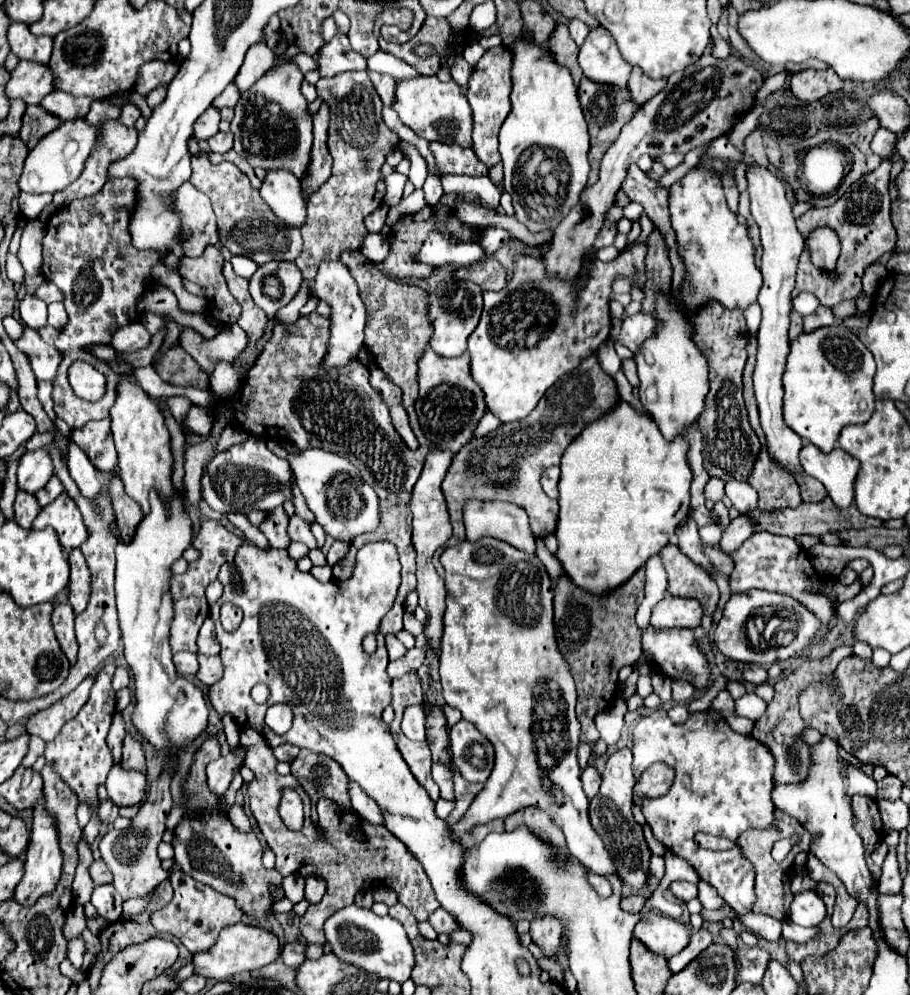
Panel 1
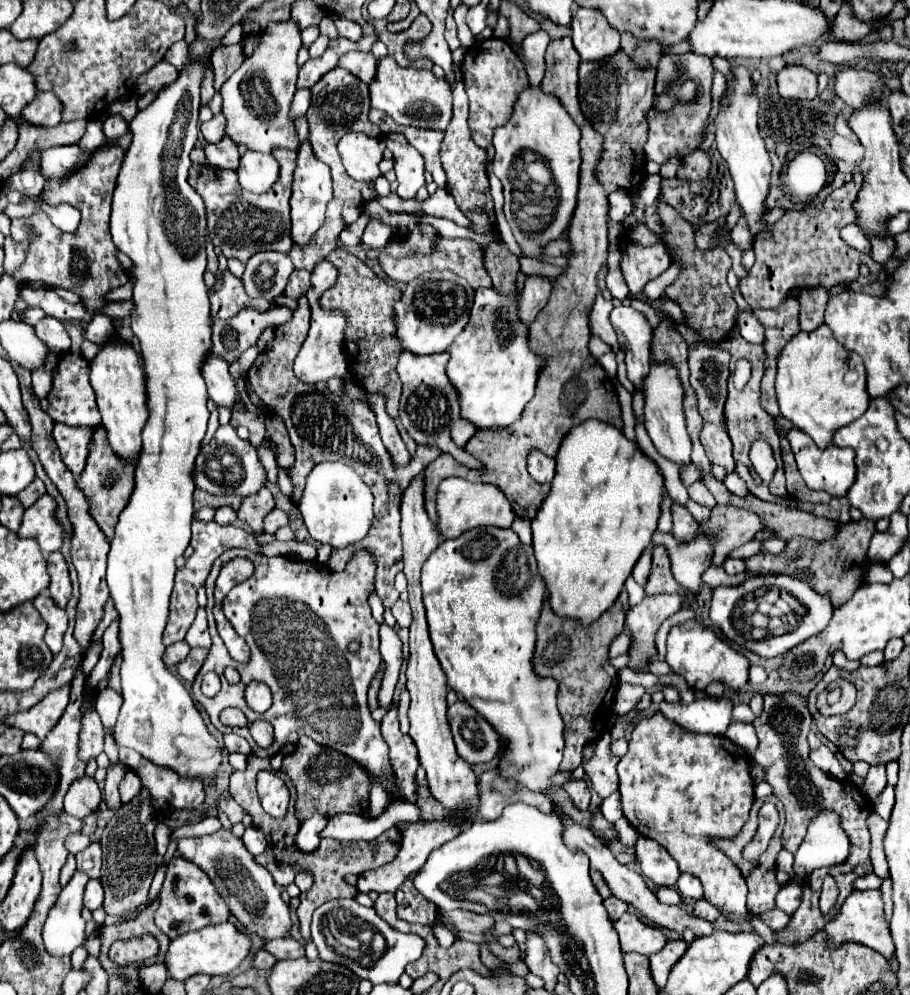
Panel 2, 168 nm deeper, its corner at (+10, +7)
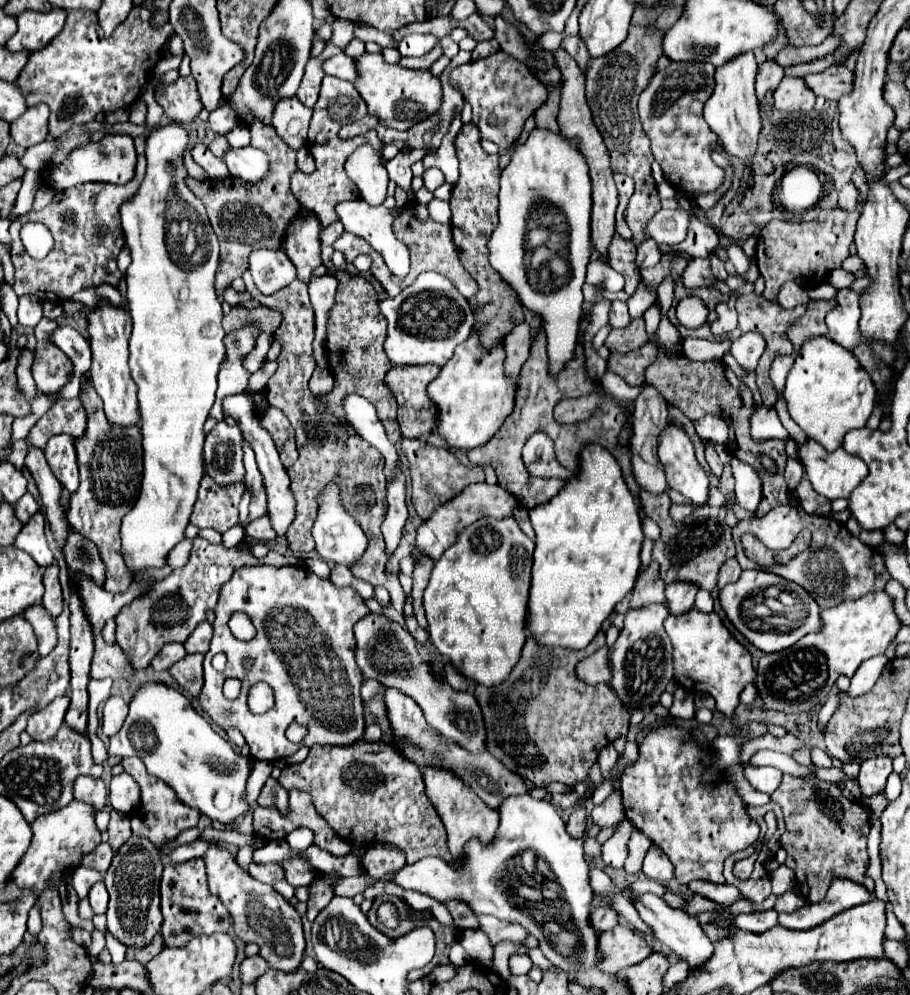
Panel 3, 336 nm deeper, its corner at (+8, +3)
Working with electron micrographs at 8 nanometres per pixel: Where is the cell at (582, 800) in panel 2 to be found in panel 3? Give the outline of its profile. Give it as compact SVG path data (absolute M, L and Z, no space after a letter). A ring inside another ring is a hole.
M577 805L577 807L571 811L571 817L569 817L569 821L567 821L567 831L569 831L569 835L573 835L573 837L581 837L583 831L585 831L585 825L587 825L585 805Z

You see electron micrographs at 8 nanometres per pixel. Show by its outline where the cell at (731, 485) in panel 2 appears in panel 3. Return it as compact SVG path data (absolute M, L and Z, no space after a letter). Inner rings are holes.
M733 459L731 461L733 467L733 477L735 477L735 495L737 495L737 503L747 509L747 511L755 511L759 505L759 477L755 473L755 469L751 469L749 465L745 465L743 461Z

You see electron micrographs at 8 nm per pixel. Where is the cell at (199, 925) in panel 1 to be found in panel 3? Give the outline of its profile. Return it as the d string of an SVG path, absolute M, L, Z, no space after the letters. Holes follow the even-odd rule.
M191 859L185 863L167 865L163 869L161 877L161 913L163 913L163 925L161 935L165 939L167 947L185 945L195 935L201 933L223 933L231 925L229 911L223 907L223 903L209 893L207 887L207 873L205 863L201 859Z

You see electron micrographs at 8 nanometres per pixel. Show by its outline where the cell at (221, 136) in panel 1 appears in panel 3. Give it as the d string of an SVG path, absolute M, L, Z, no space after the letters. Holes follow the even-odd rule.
M221 103L215 111L211 111L209 125L211 125L211 131L213 133L225 137L237 125L237 117L235 117L233 109L227 103Z

